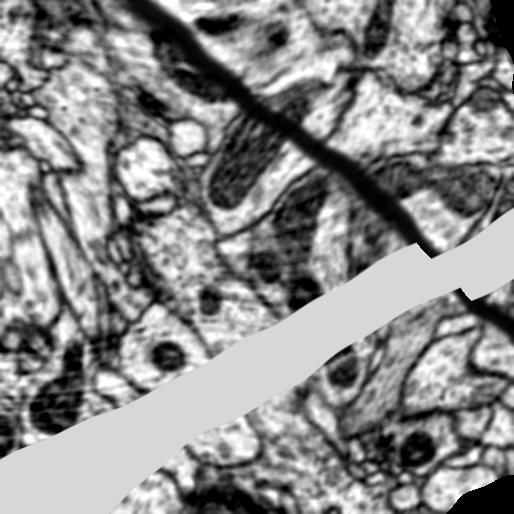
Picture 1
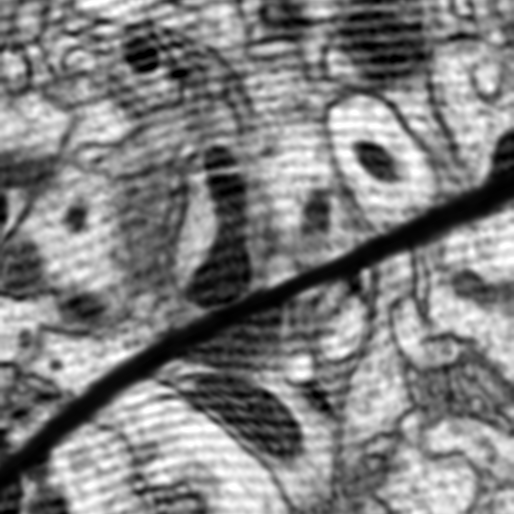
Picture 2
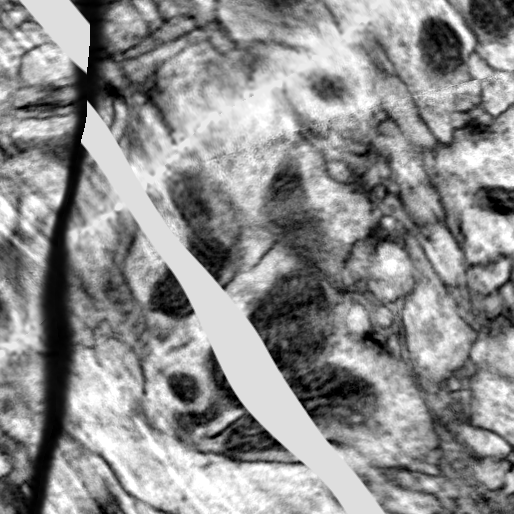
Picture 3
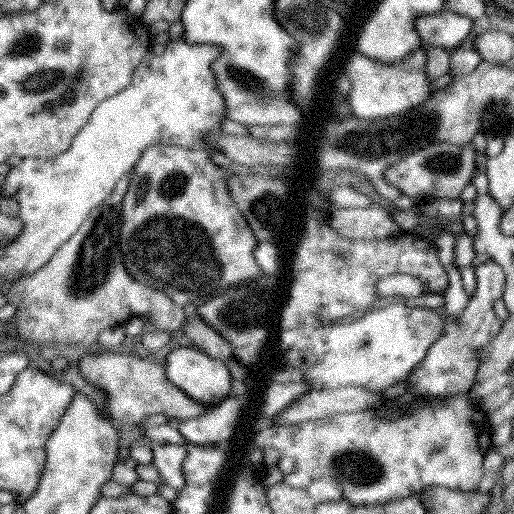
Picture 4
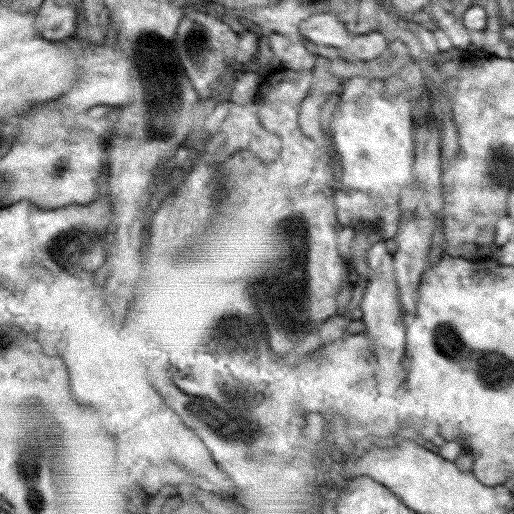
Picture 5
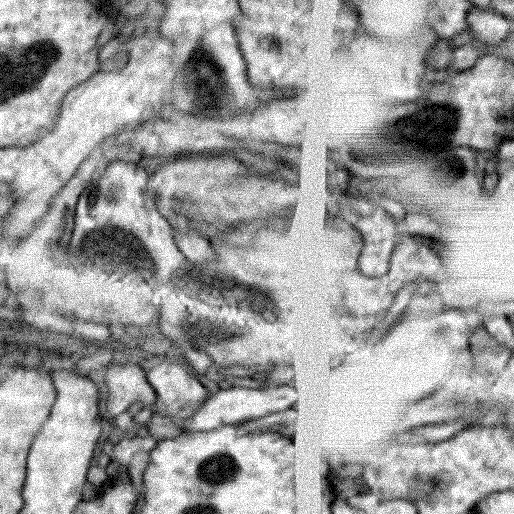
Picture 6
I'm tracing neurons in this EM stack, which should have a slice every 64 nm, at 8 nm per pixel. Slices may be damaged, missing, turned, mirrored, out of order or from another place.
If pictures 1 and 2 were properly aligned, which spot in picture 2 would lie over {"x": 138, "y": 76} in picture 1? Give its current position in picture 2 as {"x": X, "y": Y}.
{"x": 321, "y": 426}

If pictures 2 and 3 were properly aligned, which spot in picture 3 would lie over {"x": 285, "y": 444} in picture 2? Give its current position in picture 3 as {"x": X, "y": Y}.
{"x": 365, "y": 410}

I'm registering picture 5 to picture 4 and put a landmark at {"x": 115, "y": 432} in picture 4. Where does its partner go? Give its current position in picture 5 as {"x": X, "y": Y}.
{"x": 409, "y": 447}

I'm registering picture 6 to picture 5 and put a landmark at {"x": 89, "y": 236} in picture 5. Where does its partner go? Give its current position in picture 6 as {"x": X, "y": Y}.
{"x": 213, "y": 88}

